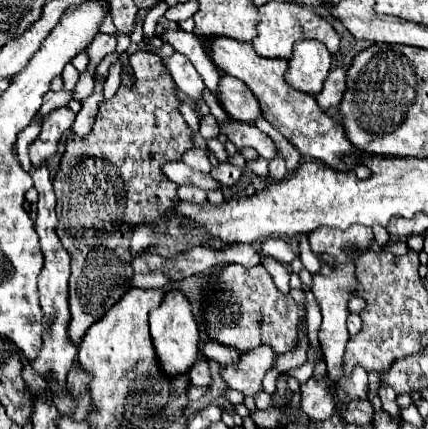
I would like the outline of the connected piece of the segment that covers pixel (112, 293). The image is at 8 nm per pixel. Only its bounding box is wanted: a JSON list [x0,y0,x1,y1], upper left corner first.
[54,51,194,347]

